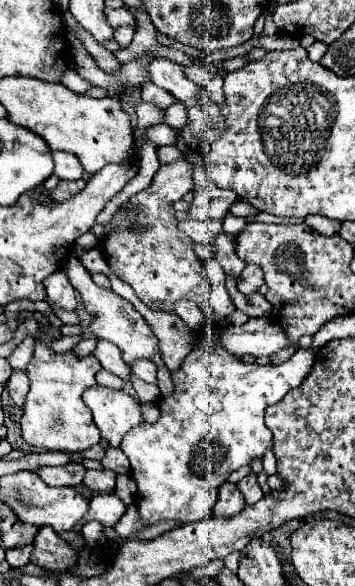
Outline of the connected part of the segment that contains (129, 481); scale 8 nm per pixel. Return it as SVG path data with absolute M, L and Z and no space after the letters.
M129 473L118 474L114 493L123 500L125 505L135 502L137 485Z

